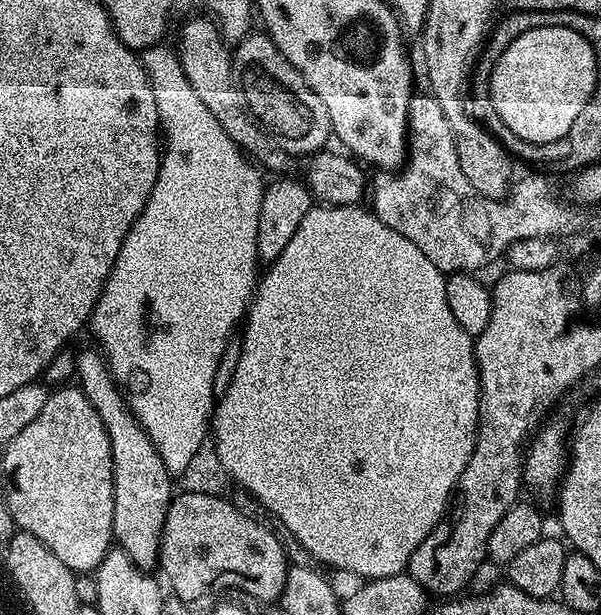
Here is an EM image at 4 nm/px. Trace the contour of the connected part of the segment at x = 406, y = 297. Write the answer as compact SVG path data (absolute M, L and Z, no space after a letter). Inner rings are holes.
M154 48L143 57L149 84L155 91L157 119L163 134L161 166L155 179L155 189L151 191L131 231L127 231L127 239L123 239L123 247L119 247L119 255L93 308L91 330L94 339L98 341L96 344L100 352L104 353L111 375L125 394L125 402L129 404L135 419L139 419L144 429L151 430L151 443L155 443L170 474L181 475L187 471L188 463L207 441L205 436L209 433L209 420L213 417L215 404L215 367L219 367L225 345L234 336L237 305L247 304L254 295L245 321L245 333L240 338L241 353L239 367L235 367L235 379L231 379L231 387L227 387L224 397L219 401L221 410L213 417L213 425L217 428L215 448L223 467L234 482L237 480L255 500L261 501L267 512L274 513L285 524L284 532L295 535L295 539L299 539L299 543L303 543L303 547L307 547L307 551L318 562L322 561L333 569L342 569L345 573L361 577L357 579L390 577L400 573L408 566L415 547L423 543L432 529L442 524L451 505L451 494L456 490L463 467L467 467L467 459L471 459L477 438L481 388L477 360L473 354L474 338L463 331L459 323L455 323L455 315L451 315L451 307L447 307L446 274L435 267L435 263L431 263L431 259L427 259L427 255L423 255L423 251L419 251L411 239L403 239L399 231L391 231L391 227L387 227L387 223L383 223L368 208L361 205L321 203L303 215L303 223L299 223L299 231L295 231L291 243L283 247L283 255L271 262L266 268L269 270L265 275L262 274L257 284L249 281L251 285L245 285L235 281L227 285L225 281L231 281L231 277L225 279L225 257L233 259L243 251L257 251L255 239L258 235L258 209L261 206L263 181L257 178L258 170L250 164L246 154L237 148L227 131L219 127L219 119L215 119L215 115L211 115L211 111L207 111L206 105L199 100L199 95L195 95L187 75L183 75L181 58L176 52L169 50L168 53L161 48ZM225 169L233 169L233 177L237 177L237 181L241 181L241 189L245 189L245 193L233 193L233 201L227 201L225 197Z

